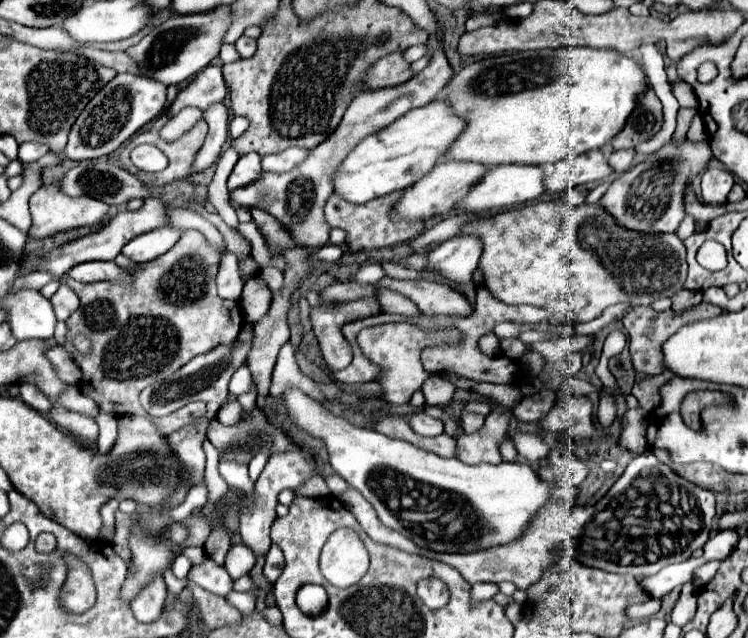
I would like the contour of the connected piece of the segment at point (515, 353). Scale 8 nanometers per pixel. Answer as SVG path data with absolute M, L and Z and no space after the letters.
M502 338L500 346L503 353L514 360L521 358L522 354L524 355L526 351L529 351L529 346L526 347L522 341L516 338Z

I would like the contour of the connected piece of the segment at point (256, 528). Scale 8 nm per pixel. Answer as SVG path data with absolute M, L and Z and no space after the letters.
M299 449L287 451L287 453L279 453L275 457L271 457L259 477L259 481L255 483L255 491L253 497L243 495L243 499L239 501L237 509L239 509L239 529L241 529L241 539L243 543L253 551L253 553L267 553L271 547L271 537L269 537L269 529L275 521L275 507L277 507L277 495L283 489L297 489L311 473L321 473L317 469L317 465L309 463L305 459L305 455Z

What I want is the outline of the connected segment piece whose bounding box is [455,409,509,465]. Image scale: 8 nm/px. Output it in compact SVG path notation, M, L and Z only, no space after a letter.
M509 409L505 411L493 411L487 419L483 429L479 429L473 435L461 435L457 437L457 459L469 465L477 463L499 463L501 453L499 453L499 441L503 441L507 433L507 423L509 423Z

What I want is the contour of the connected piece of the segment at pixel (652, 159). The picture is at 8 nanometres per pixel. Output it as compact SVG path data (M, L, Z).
M707 141L703 143L667 143L655 155L649 155L643 163L635 165L631 171L617 177L607 193L599 199L599 205L609 213L617 225L639 231L639 233L675 233L681 219L685 217L683 211L683 193L685 187L693 181L697 173L701 173L709 159L711 147Z

